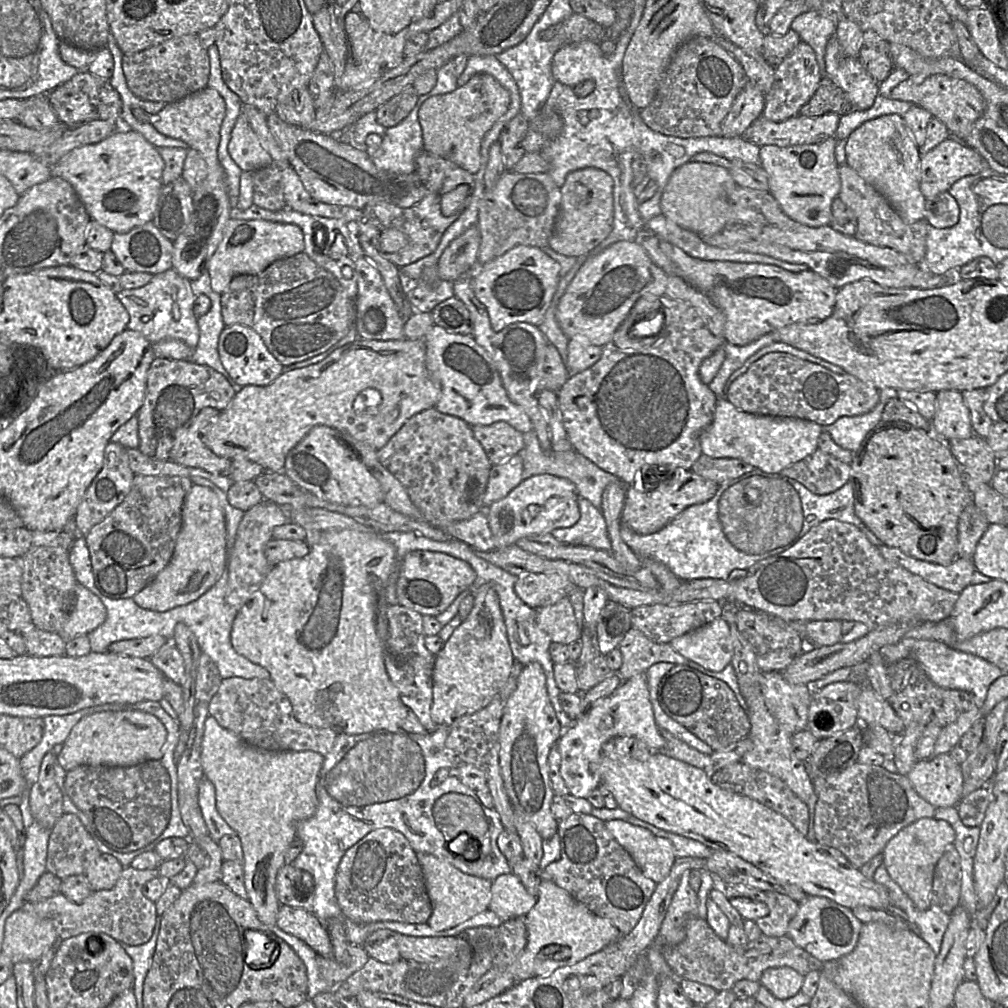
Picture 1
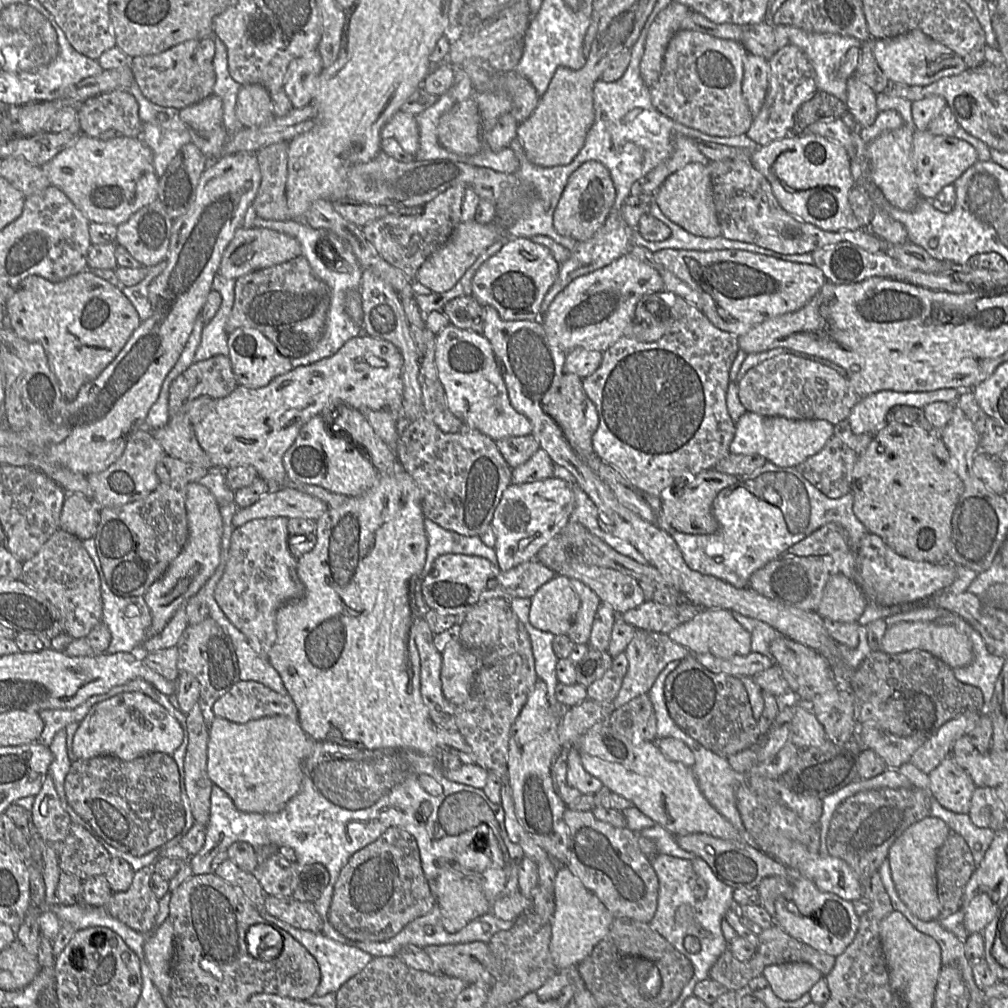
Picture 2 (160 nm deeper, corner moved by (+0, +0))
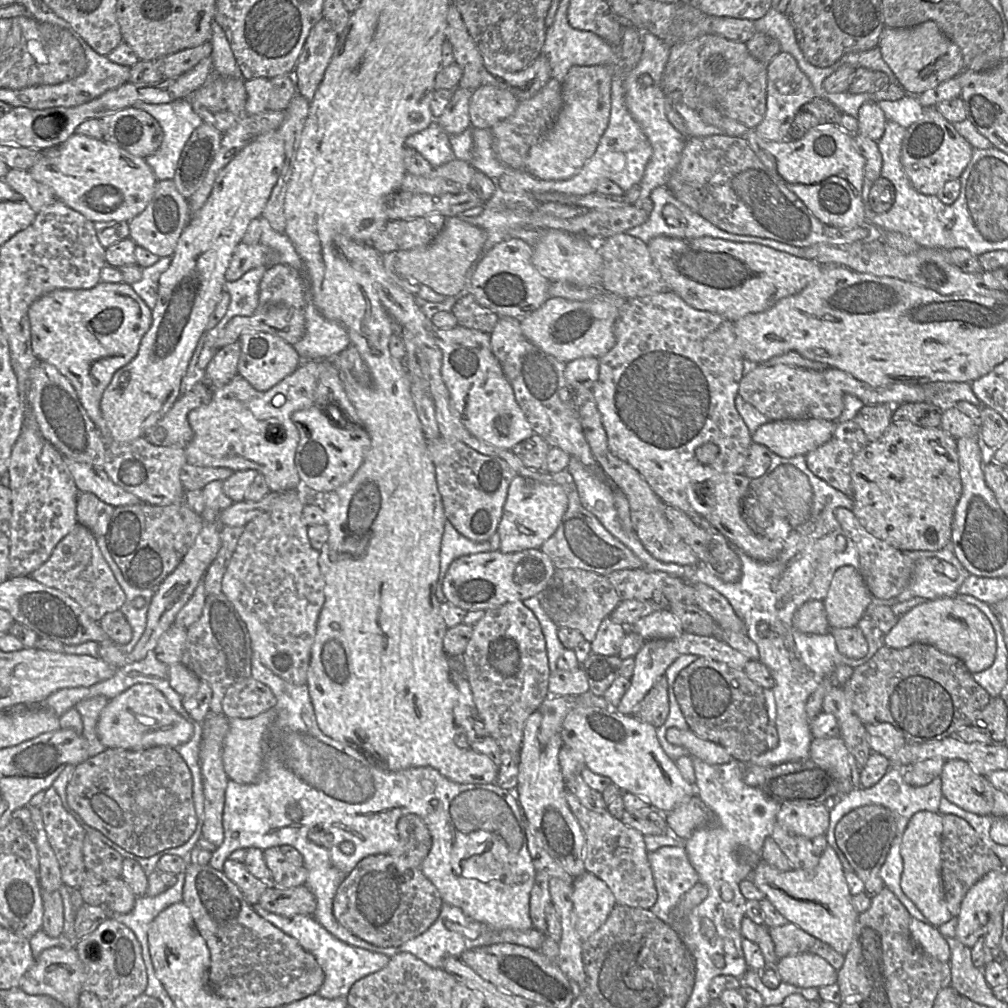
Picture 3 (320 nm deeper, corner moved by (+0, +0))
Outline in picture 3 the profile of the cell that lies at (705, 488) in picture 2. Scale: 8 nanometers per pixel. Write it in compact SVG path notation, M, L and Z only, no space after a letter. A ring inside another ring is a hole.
M743 474L716 475L696 485L696 498L703 505L703 517L736 549L740 549L757 561L769 562L778 556L783 545L779 540L757 534L746 522L742 512L742 500L749 483L750 479ZM699 488L700 492L698 492Z

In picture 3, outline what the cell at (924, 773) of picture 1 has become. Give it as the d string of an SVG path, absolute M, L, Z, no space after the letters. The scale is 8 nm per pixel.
M947 760L939 776L943 797L968 812L991 815L996 789L966 761Z

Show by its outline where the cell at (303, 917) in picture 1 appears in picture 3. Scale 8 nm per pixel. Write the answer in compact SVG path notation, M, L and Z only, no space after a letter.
M269 885L258 904L266 911L284 917L313 916L316 910L315 896L305 885L292 888Z

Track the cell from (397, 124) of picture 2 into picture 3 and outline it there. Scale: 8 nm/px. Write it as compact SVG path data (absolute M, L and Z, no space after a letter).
M434 120L426 129L409 136L405 146L420 153L433 167L441 166L456 157L449 143L449 135Z

